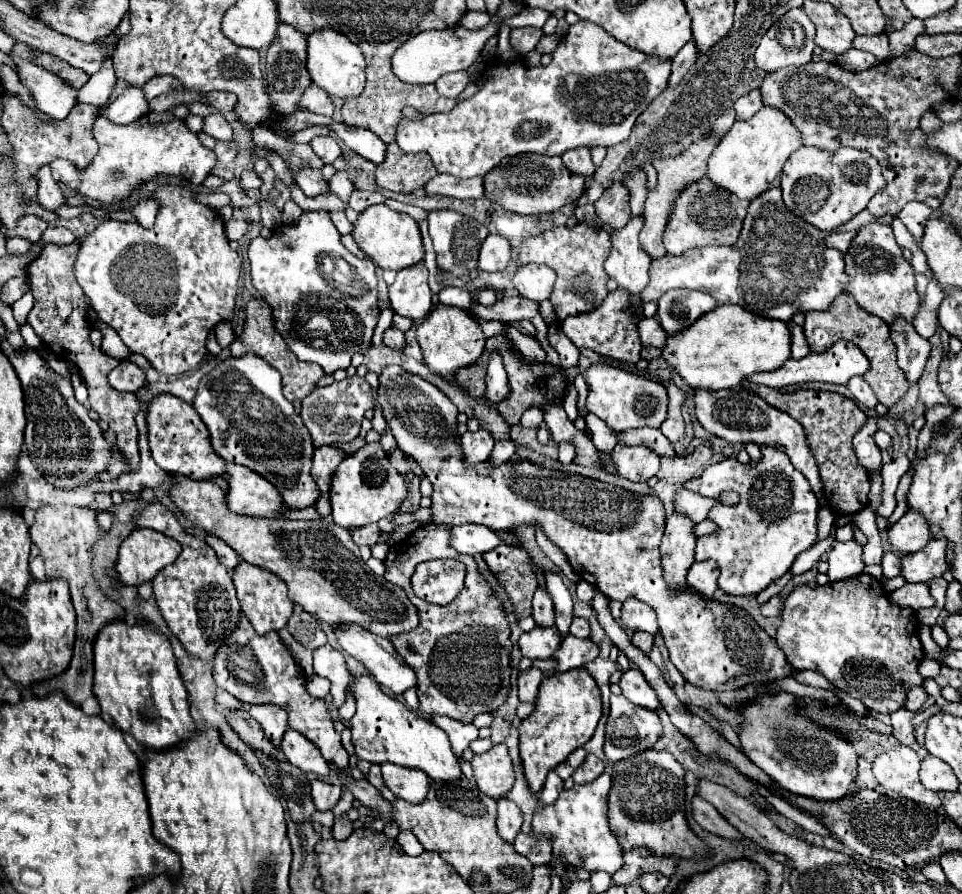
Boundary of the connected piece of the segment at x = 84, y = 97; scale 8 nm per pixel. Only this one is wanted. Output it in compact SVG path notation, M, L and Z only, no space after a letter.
M103 62L101 70L97 72L97 78L91 78L79 92L77 92L77 102L83 104L93 104L97 108L105 106L109 96L115 90L115 72L113 72L113 62Z

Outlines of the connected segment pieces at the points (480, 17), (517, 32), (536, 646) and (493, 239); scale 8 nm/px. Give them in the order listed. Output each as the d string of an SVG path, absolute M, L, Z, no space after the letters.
M467 12L462 18L462 25L469 30L478 30L485 27L490 22L488 13Z
M529 26L527 28L513 28L511 30L511 46L521 56L525 56L527 52L535 50L541 34L543 34L543 30L539 30L539 28L529 28Z
M549 626L549 628L533 628L525 634L521 634L519 638L519 648L521 648L521 654L525 658L531 658L531 660L545 660L545 658L551 658L553 652L557 650L557 646L561 646L561 632L555 628L555 626Z
M489 234L479 250L479 270L497 272L505 270L511 262L511 246L503 236Z

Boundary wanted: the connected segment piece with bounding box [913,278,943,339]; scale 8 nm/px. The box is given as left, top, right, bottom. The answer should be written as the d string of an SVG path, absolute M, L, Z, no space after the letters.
M931 278L929 286L927 286L927 292L921 298L919 308L917 308L915 316L913 316L913 326L919 332L919 336L929 339L934 335L937 326L939 326L937 310L941 306L941 300L943 300L943 292L941 292L939 284Z

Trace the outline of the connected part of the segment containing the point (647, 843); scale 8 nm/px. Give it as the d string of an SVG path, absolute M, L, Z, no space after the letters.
M643 750L641 754L623 758L621 762L615 762L607 768L607 772L613 778L613 786L609 790L609 826L615 834L617 842L623 850L633 848L647 848L655 852L657 856L677 856L677 858L689 858L689 860L705 860L709 856L707 844L689 828L687 816L685 816L685 768L665 750Z

